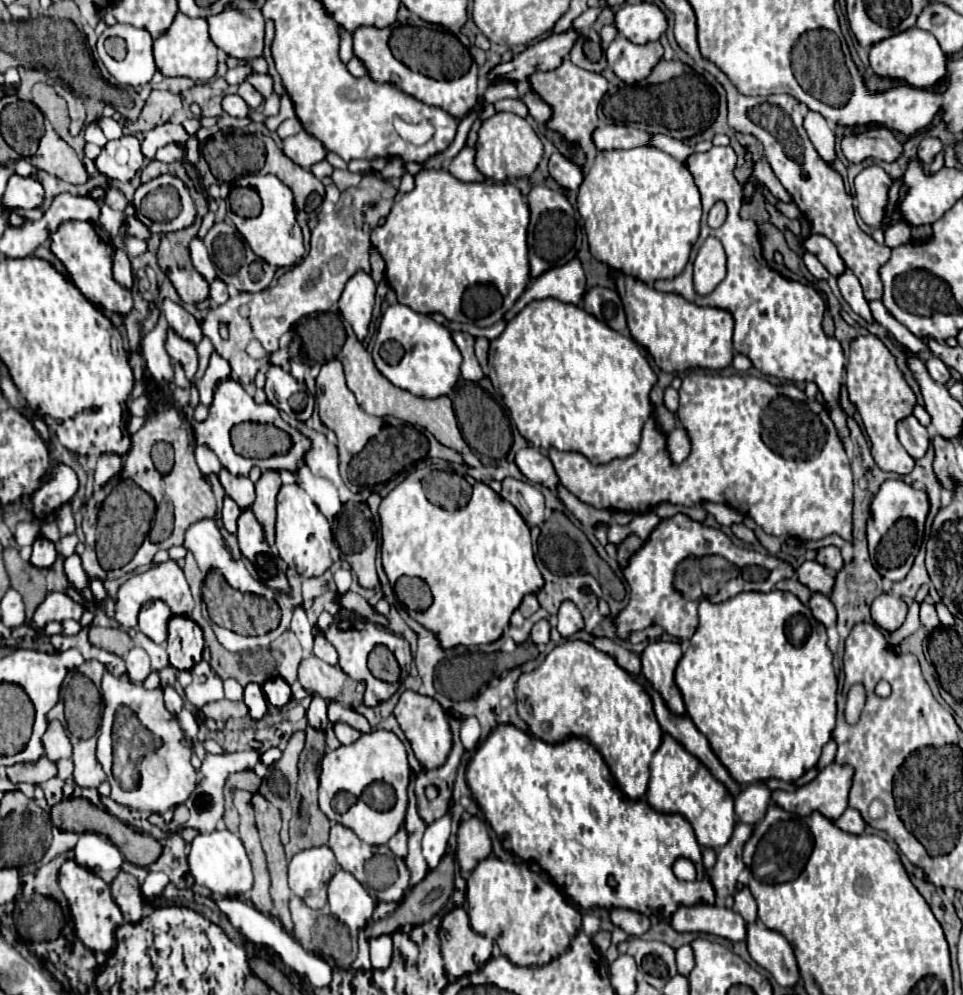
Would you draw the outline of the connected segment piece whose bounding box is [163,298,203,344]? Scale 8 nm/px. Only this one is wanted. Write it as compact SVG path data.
M165 298L163 300L163 314L165 314L169 326L173 328L173 332L177 332L181 338L189 340L191 344L199 344L199 340L203 338L201 326L185 308L181 308L179 304Z

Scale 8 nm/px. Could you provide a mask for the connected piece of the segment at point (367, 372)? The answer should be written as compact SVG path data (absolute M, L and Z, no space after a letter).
M347 330L347 340L345 346L341 348L341 354L337 354L337 360L341 360L343 370L345 370L345 378L347 378L347 386L349 390L355 394L359 406L371 414L371 416L395 416L401 418L413 426L421 426L425 430L429 430L443 446L453 448L457 452L469 452L469 446L465 444L459 428L457 428L457 420L455 420L455 412L451 406L451 400L447 396L439 396L433 400L427 398L419 398L413 396L397 386L393 386L373 364L371 354L361 346L361 342L355 338L355 334L351 330Z

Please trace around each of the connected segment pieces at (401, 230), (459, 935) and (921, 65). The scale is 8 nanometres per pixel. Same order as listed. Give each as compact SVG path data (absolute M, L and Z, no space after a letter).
M425 168L415 176L415 188L407 194L403 194L391 208L391 214L387 216L383 226L377 226L371 232L371 242L379 250L381 258L387 264L385 278L393 292L397 294L397 302L409 306L415 312L421 314L443 314L451 322L467 322L475 326L493 326L497 320L503 320L505 312L517 302L517 298L523 294L527 282L529 282L529 258L527 258L527 224L529 224L529 206L523 200L517 186L505 182L505 184L493 184L493 182L461 182L449 170L445 168Z
M463 906L445 914L439 926L439 940L445 968L455 978L477 970L491 958L493 942L471 928Z
M913 26L901 34L893 34L893 38L875 42L869 50L869 66L879 76L899 78L915 88L931 88L945 76L945 52L929 32Z

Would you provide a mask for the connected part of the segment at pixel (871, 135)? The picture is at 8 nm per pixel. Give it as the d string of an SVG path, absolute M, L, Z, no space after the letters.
M883 126L867 128L865 132L845 136L841 140L841 150L845 158L853 164L859 164L867 158L894 162L902 152L902 145L895 138L893 132Z

